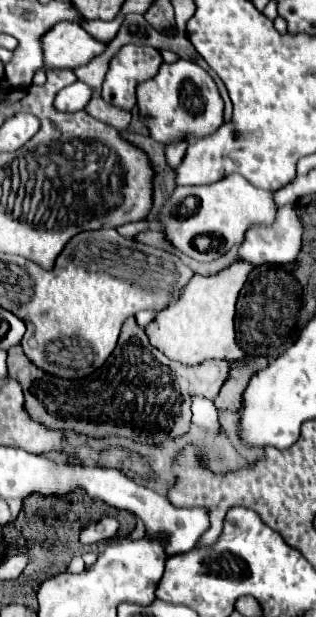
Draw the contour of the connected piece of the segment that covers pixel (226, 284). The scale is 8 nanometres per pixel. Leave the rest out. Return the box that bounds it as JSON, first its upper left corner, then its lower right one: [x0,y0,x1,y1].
[145,261,251,365]

